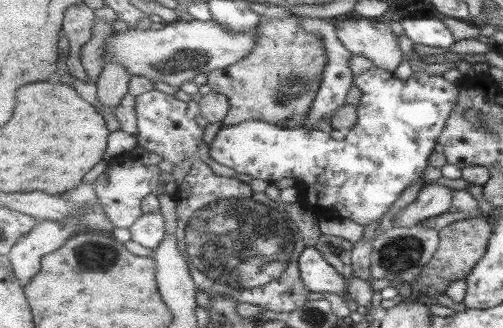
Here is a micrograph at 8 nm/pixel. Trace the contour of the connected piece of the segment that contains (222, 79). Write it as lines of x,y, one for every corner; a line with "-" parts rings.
261,16
259,40
248,58
207,74
214,92
229,98
231,109
223,126
236,126
247,120
260,120
282,128
304,127
323,83
328,64
327,48
319,34
306,32
296,16

